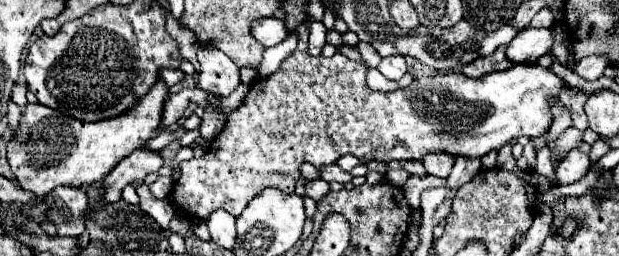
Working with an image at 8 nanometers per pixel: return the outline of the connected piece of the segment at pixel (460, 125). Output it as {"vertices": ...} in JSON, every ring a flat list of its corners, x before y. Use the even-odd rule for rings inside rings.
{"vertices":[[301,23,297,31,299,31,299,45,297,45,297,49,281,63,279,71,275,71,275,73,273,73,271,77,267,77,267,79,255,79,255,81,249,85,249,93,247,93,243,105,241,105,239,109,235,109,235,111,227,117,227,123,225,123,223,131,217,135,217,139,211,141,207,153,205,153,203,157,199,157,199,159,193,157,193,159,181,163,181,177,179,177,179,181,173,185,173,201,175,201,177,207,181,207,183,211,187,211,189,215,195,215,197,219,207,219,207,217,211,215,213,209,225,209,225,211,229,211,231,215,237,217,237,215,247,207,247,203,249,203,261,189,265,189,265,187,277,187,277,189,281,189,281,191,285,191,285,193,293,193,295,183,297,183,297,179,301,177,301,173,299,173,299,163,301,163,301,161,309,161,309,163,313,163,313,165,327,165,327,163,335,163,341,155,347,155,347,153,359,157,363,163,367,163,367,161,371,161,371,159,377,159,377,161,393,161,393,159,395,159,395,161,403,161,403,159,421,159,427,151,447,151,447,153,451,153,451,155,465,155,465,157,469,157,469,159,483,157,483,155,487,155,489,151,501,149,505,143,509,143,511,139,517,139,517,137,521,137,521,135,525,135,525,137,537,137,537,135,545,133,545,131,551,127,551,121,553,121,551,111,549,111,549,105,547,105,547,99,549,99,551,95,559,95,561,87,565,85,563,79,559,79,555,73,551,73,551,71,545,69,545,67,539,67,539,65,515,65,515,67,511,67,511,69,507,69,507,71,495,71,495,73,483,75,483,77,479,77,479,79,469,79,469,77,465,77,463,73,443,73,443,75,435,75,435,77,417,77,417,79,411,83,411,87,407,87,407,89,397,89,397,91,391,91,391,93,381,93,381,91,373,91,373,89,367,87,365,75,367,75,367,69,369,69,369,67,367,67,363,61,351,61,351,59,347,59,347,57,341,55,341,53,335,53,335,55,329,57,329,59,325,59,325,57,321,57,321,55,319,55,319,57,313,57,313,55,309,53,309,47,307,47,307,35,309,35,307,23]]}

